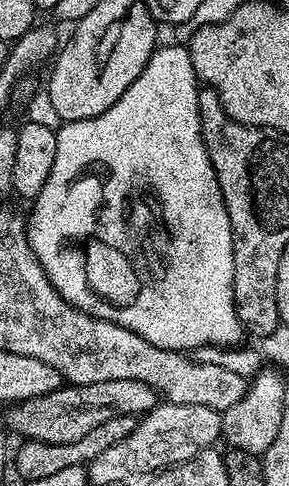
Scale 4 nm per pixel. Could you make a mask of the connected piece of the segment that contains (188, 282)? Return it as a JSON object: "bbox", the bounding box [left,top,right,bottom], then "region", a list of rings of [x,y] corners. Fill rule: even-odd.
{"bbox":[26,43,244,353],"region":[[[182,43],[171,44],[164,47],[162,45],[154,50],[143,73],[116,99],[114,106],[108,107],[106,111],[94,118],[65,122],[57,130],[56,159],[52,162],[52,171],[48,171],[48,183],[44,183],[40,195],[33,198],[34,210],[28,213],[26,234],[48,279],[56,287],[58,294],[74,308],[116,323],[140,335],[140,339],[146,339],[153,346],[164,350],[186,353],[209,344],[233,348],[241,344],[244,326],[237,315],[234,299],[235,251],[232,220],[229,219],[229,213],[223,201],[216,171],[204,147],[198,110],[200,82],[192,67],[189,48]]]}

